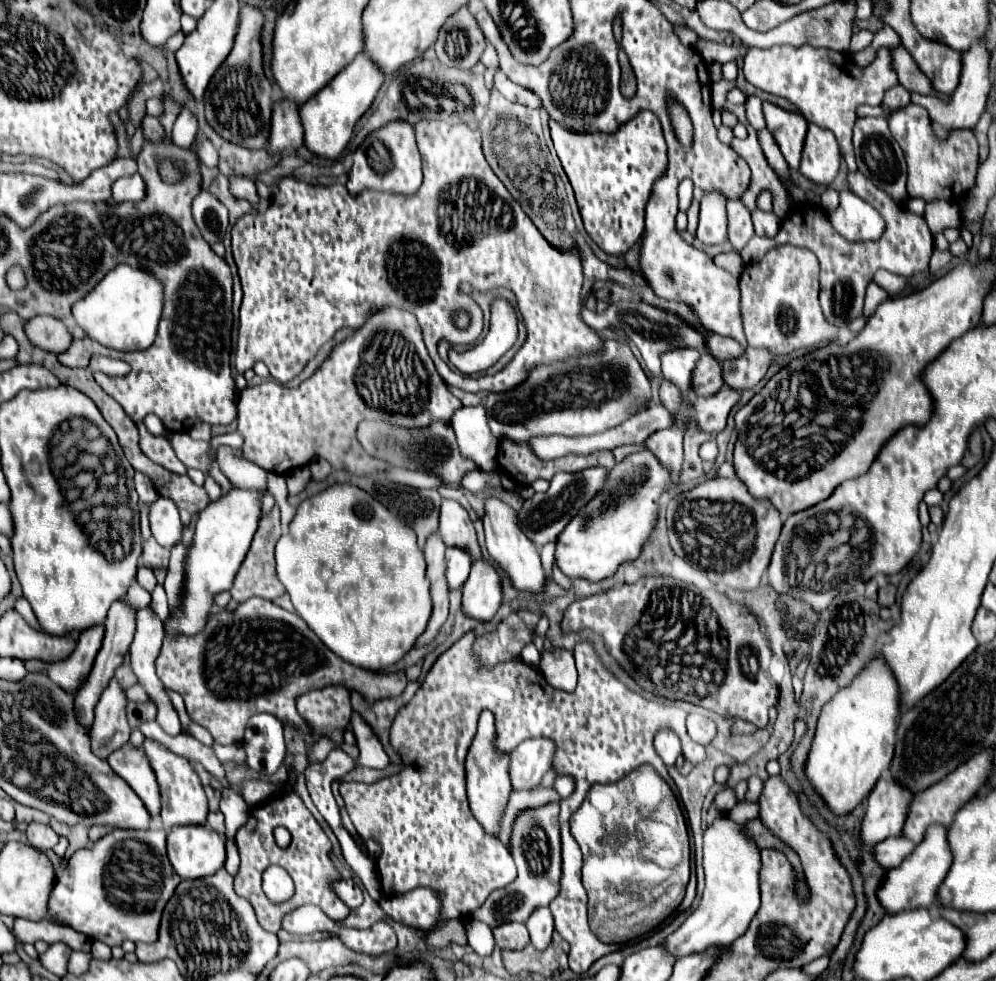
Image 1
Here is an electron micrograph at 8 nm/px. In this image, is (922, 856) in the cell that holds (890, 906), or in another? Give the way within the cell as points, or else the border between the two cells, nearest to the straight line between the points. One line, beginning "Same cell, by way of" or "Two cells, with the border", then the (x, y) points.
Same cell, by way of (899, 887)

